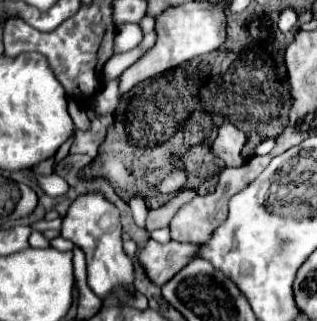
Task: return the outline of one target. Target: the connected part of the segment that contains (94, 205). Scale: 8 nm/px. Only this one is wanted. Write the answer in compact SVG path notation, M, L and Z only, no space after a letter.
M86 192L78 196L66 216L62 218L62 236L72 240L86 252L88 264L88 286L100 296L106 298L116 286L130 286L134 278L132 260L122 250L122 224L120 224L120 210L112 204L102 192Z

